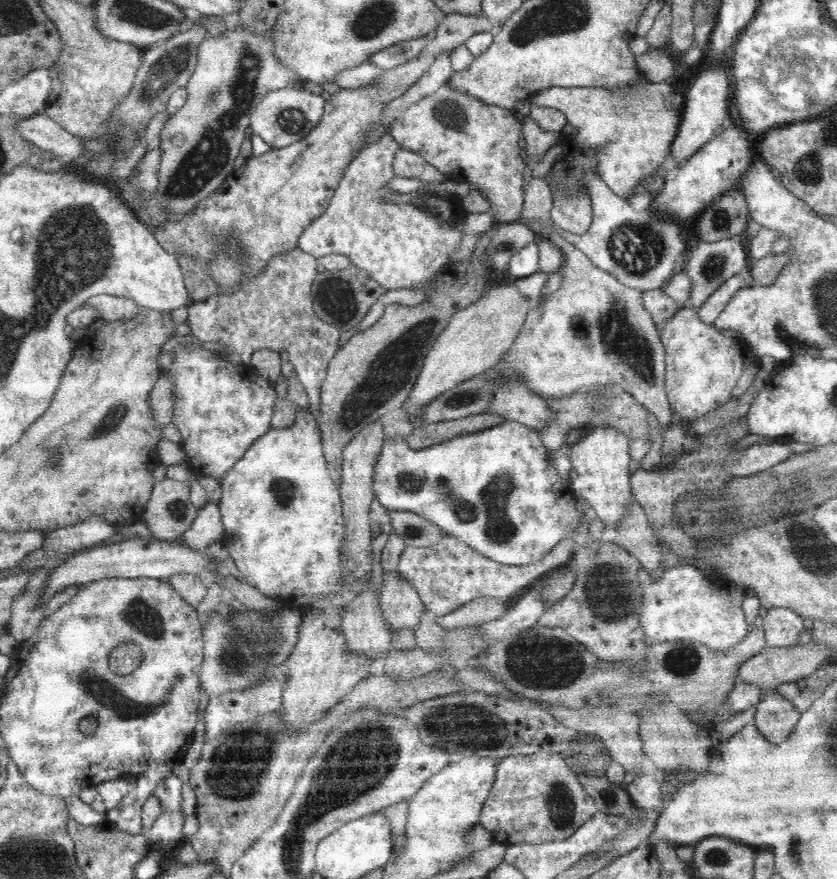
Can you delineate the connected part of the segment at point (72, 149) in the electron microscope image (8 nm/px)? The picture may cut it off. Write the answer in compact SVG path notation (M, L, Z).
M44 110L17 122L17 131L21 138L42 151L53 152L69 161L77 159L87 149L83 145L85 139L82 136L72 136Z

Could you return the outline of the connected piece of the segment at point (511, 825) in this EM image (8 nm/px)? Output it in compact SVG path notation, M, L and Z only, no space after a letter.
M556 752L508 756L498 760L495 782L480 814L480 824L495 842L506 846L570 838L598 812L595 800L576 779L578 772L578 764L571 765L563 754Z

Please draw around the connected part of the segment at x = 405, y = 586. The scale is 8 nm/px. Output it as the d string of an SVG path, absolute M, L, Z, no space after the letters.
M397 571L388 572L388 574L384 573L383 589L380 592L380 603L383 617L391 634L394 634L400 628L409 628L415 632L414 628L422 620L422 612L425 610L425 606L416 589L407 580L400 578Z

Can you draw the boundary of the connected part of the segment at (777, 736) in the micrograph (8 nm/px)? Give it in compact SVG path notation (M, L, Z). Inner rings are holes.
M765 691L757 704L754 723L768 743L781 744L796 728L800 716L792 701Z

